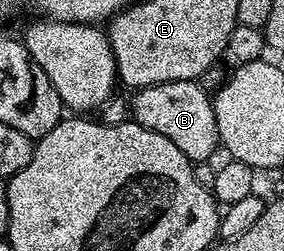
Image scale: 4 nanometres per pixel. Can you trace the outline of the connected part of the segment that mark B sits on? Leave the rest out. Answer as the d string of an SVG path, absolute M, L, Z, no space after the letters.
M191 79L167 81L150 87L138 87L131 95L132 122L167 137L167 141L171 141L171 145L175 145L179 153L183 153L197 165L219 151L221 142L219 125L215 125L215 109L210 92L205 92L201 85Z

